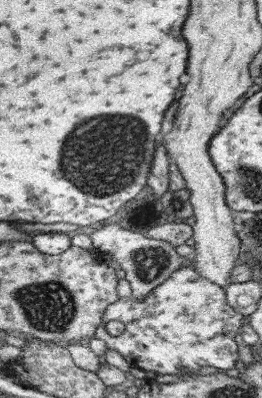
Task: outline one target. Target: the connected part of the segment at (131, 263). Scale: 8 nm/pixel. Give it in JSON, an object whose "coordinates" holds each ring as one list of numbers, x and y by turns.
{"coordinates":[[116,223,96,225,87,229,86,232,93,250,99,254,107,254,112,258,112,263,125,272,123,278,127,280,131,288,130,296,145,296,177,268,183,266,183,258,176,254,175,247,168,242,149,239,137,231,125,230]]}

